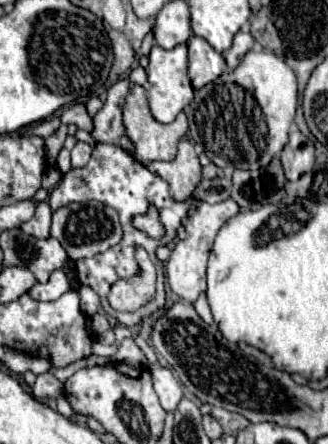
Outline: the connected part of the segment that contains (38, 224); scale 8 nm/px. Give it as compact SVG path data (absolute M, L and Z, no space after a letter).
M41 201L41 203L37 205L35 217L21 225L21 229L23 229L27 235L33 235L33 237L37 237L37 239L47 239L47 237L49 237L49 227L51 227L51 207L49 207L47 201Z

